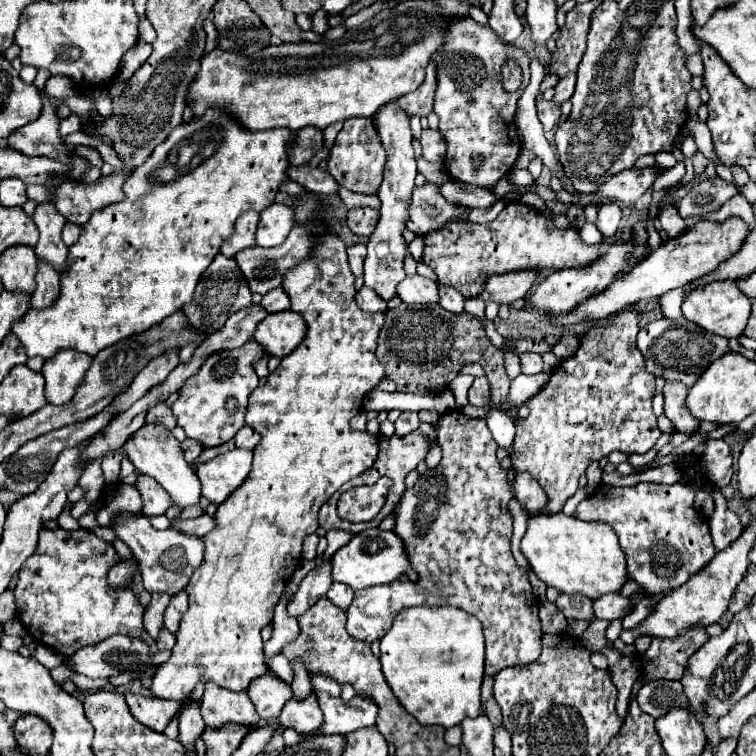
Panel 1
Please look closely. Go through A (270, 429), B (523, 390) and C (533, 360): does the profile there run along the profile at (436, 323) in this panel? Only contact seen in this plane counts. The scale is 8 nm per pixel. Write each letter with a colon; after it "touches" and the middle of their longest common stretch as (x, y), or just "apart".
A: touches (376, 347)
B: touches (507, 396)
C: touches (531, 351)

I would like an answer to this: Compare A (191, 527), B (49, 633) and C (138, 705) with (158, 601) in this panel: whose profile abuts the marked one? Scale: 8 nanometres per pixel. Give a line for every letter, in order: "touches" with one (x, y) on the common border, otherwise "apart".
A: apart
B: touches (143, 619)
C: apart

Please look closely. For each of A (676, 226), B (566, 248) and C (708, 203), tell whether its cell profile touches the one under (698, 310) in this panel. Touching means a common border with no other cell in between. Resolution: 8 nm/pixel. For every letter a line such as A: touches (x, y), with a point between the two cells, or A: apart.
A: apart
B: apart
C: apart

